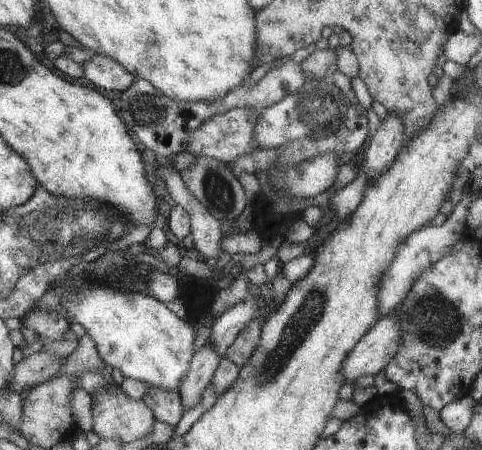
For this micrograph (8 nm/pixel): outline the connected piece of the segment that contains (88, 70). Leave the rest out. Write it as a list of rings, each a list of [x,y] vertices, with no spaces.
[[[92,55],[89,61],[81,64],[82,76],[101,90],[121,92],[135,80],[121,63],[103,55]]]

